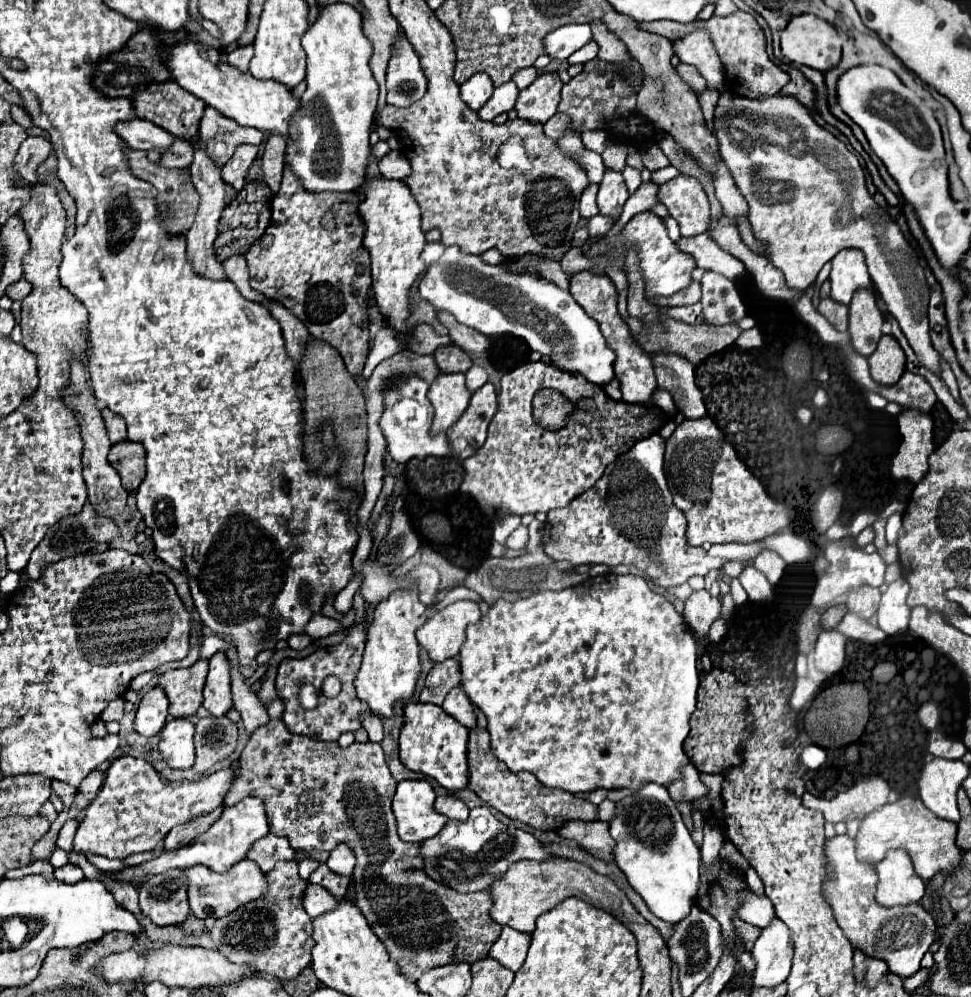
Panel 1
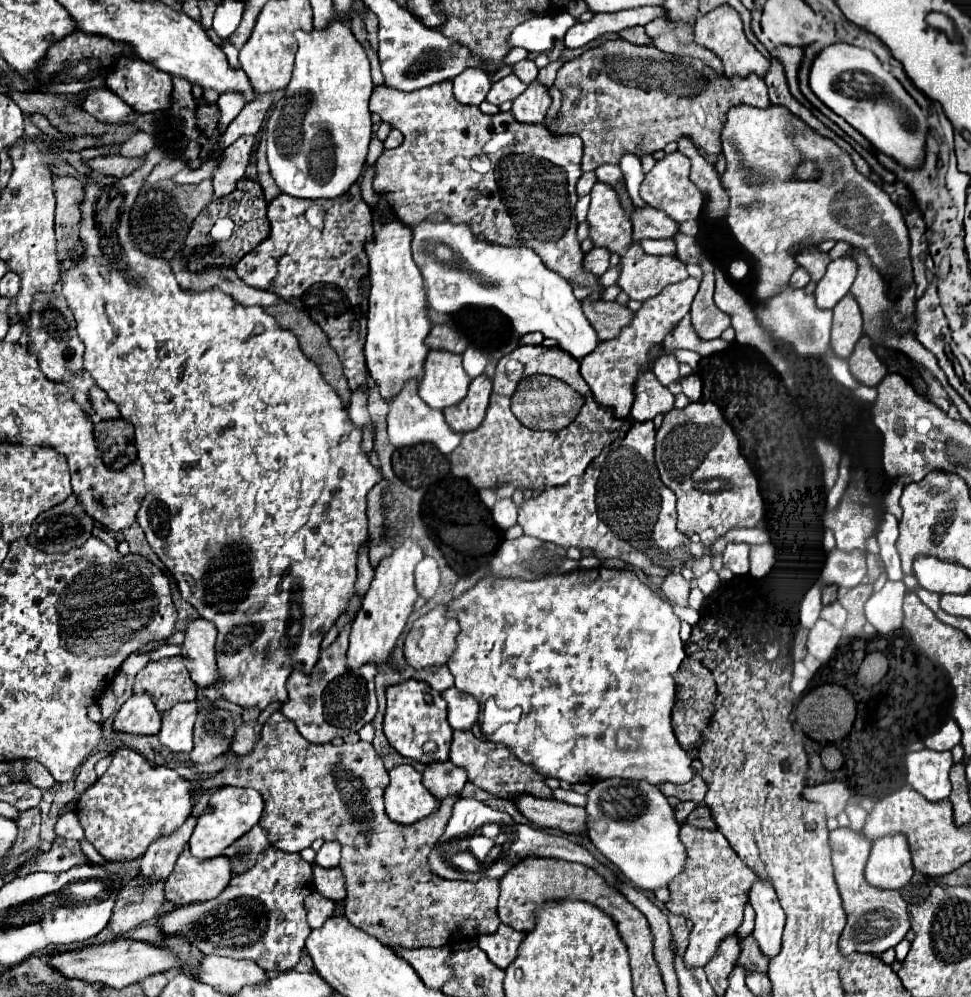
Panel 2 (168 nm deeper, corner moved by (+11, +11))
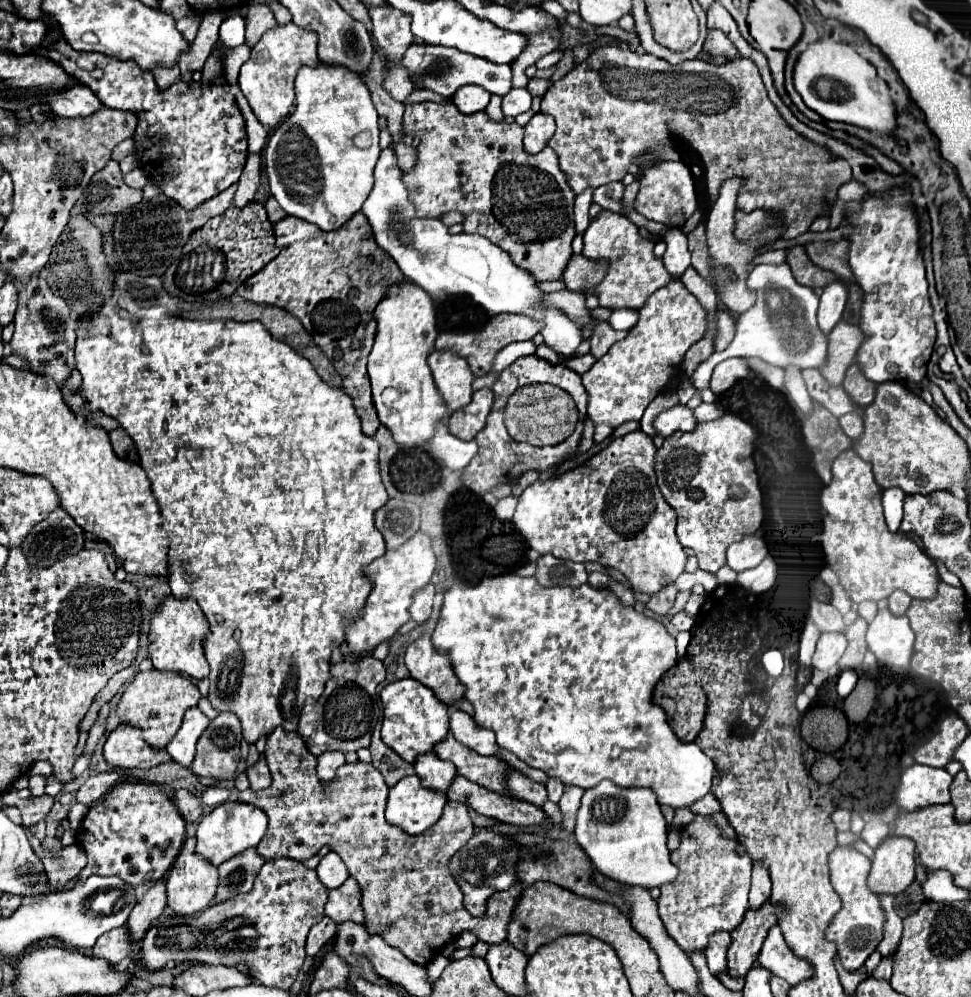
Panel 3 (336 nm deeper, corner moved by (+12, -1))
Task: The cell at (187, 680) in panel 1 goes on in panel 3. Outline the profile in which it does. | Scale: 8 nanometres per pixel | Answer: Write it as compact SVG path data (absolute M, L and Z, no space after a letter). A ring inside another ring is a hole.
M147 670L147 672L137 672L135 678L125 684L121 700L117 704L117 714L121 724L131 724L135 728L141 728L143 740L149 746L165 748L181 728L183 714L187 712L187 708L197 706L199 698L201 694L193 678L177 672Z

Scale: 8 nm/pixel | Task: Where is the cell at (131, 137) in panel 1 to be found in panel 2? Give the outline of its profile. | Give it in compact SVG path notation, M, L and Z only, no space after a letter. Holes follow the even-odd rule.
M108 88L90 90L86 94L88 96L84 98L82 108L88 114L92 114L96 120L100 120L100 122L106 122L106 124L124 124L134 114L134 110L130 110L130 106L126 106L126 102L122 102Z

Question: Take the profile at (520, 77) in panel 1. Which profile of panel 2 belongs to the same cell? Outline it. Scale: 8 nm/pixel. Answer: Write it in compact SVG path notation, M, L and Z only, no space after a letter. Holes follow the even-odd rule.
M530 58L514 64L514 66L512 66L512 72L514 72L524 84L530 84L530 82L538 76L538 68L534 66L534 60L530 60Z

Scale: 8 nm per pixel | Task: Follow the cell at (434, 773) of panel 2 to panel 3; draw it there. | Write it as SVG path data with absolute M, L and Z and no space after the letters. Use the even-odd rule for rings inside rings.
M421 754L421 758L417 758L417 762L413 762L417 776L421 778L421 782L427 788L433 790L441 790L447 792L453 776L457 774L455 766L451 762L445 762L441 758L437 758L435 754Z

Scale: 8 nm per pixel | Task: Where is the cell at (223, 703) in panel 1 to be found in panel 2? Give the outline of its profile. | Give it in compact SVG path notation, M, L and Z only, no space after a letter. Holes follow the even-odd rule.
M202 618L188 620L182 656L198 690L206 690L218 682L216 630L210 622Z

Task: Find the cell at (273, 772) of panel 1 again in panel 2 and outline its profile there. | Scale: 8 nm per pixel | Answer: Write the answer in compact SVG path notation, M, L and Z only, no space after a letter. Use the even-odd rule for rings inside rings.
M274 712L266 724L262 726L260 738L254 744L252 752L240 758L234 758L224 770L220 770L214 778L208 780L212 788L220 786L250 786L258 790L264 798L264 812L260 826L268 832L270 844L286 850L300 852L308 848L316 838L338 840L342 844L342 860L340 870L346 878L346 918L378 938L386 946L400 948L438 948L438 946L456 946L468 938L478 938L480 934L494 934L498 930L500 918L496 914L498 904L498 880L478 880L478 882L454 882L444 880L430 872L428 854L432 844L440 840L448 818L452 814L452 806L458 800L446 798L438 812L422 822L402 826L394 824L384 812L384 788L388 786L388 770L382 764L382 758L376 754L370 742L356 744L312 744L308 742L284 714Z

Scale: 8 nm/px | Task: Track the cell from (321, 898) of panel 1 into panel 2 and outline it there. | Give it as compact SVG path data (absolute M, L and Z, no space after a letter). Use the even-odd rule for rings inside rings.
M312 890L306 898L306 910L308 910L308 924L312 928L318 928L326 922L326 918L334 912L334 902Z

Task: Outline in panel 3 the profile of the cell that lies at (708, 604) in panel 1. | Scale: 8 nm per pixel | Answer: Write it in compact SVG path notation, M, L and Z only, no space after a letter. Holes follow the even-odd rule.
M669 584L669 586L661 588L657 594L651 594L651 598L649 598L649 602L645 606L651 612L655 612L657 616L665 616L671 610L671 606L673 606L675 596L677 596L677 588L673 584Z

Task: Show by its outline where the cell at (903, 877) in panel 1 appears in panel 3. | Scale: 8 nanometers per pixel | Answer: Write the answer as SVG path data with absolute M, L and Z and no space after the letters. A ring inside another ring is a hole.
M889 836L875 848L869 888L875 894L901 894L915 880L915 842Z

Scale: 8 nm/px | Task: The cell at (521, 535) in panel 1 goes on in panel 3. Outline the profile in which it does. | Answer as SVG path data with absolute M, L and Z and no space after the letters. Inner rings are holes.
M641 430L615 438L581 466L527 486L519 504L513 494L501 498L495 514L503 522L513 518L517 530L539 554L599 562L619 570L635 592L655 594L685 570L685 552L675 531L676 512L667 506L655 480L655 452L653 440Z

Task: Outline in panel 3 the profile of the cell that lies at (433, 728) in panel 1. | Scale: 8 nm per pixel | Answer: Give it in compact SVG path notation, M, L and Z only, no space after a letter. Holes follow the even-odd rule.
M405 678L393 684L387 684L381 690L381 702L383 702L381 738L403 760L415 762L419 754L433 752L435 744L445 740L449 732L449 708L441 704L439 698L433 692L429 692L429 688L423 686L421 682L413 678Z

